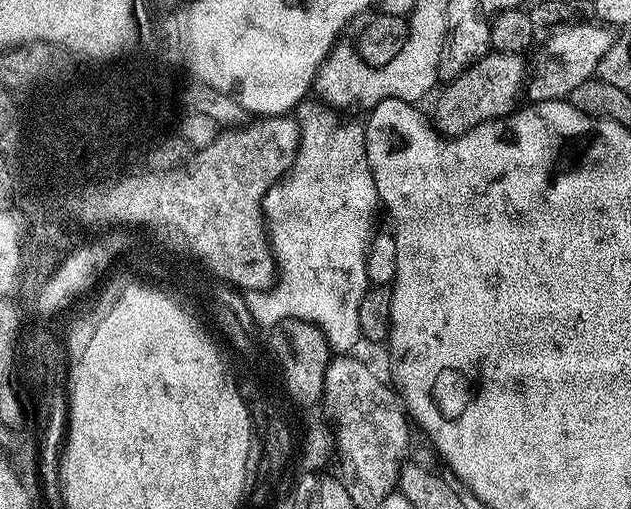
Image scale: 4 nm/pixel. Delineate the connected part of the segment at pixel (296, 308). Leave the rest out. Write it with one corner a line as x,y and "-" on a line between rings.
319,105
301,107
298,154
289,170
269,186
262,197
262,213
276,277
269,288
251,293
246,306
251,316
266,326
262,328
273,328
289,318
304,320
322,329
330,341
331,351
350,352
357,342
363,341
360,300
368,289
366,251
372,242
370,229
374,226
374,213
380,210
380,203
378,189
372,180
372,168
368,168
365,125
361,121
341,118
343,115
329,105

